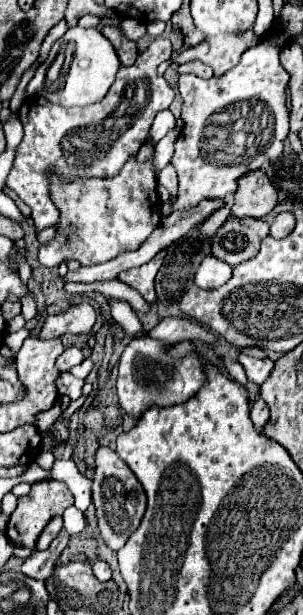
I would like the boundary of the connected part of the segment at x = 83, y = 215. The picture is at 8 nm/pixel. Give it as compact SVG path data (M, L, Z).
M130 158L114 178L80 178L62 184L58 176L52 176L52 200L61 213L56 238L38 250L40 264L48 268L62 260L78 260L82 266L108 262L118 254L140 248L162 220L152 158L144 164Z

